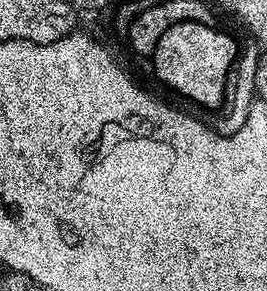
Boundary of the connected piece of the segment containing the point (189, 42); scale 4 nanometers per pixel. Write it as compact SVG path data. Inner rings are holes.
M194 21L179 23L159 39L151 58L158 79L167 88L205 109L217 109L226 104L227 86L239 57L238 42L236 45L231 34L217 28Z

